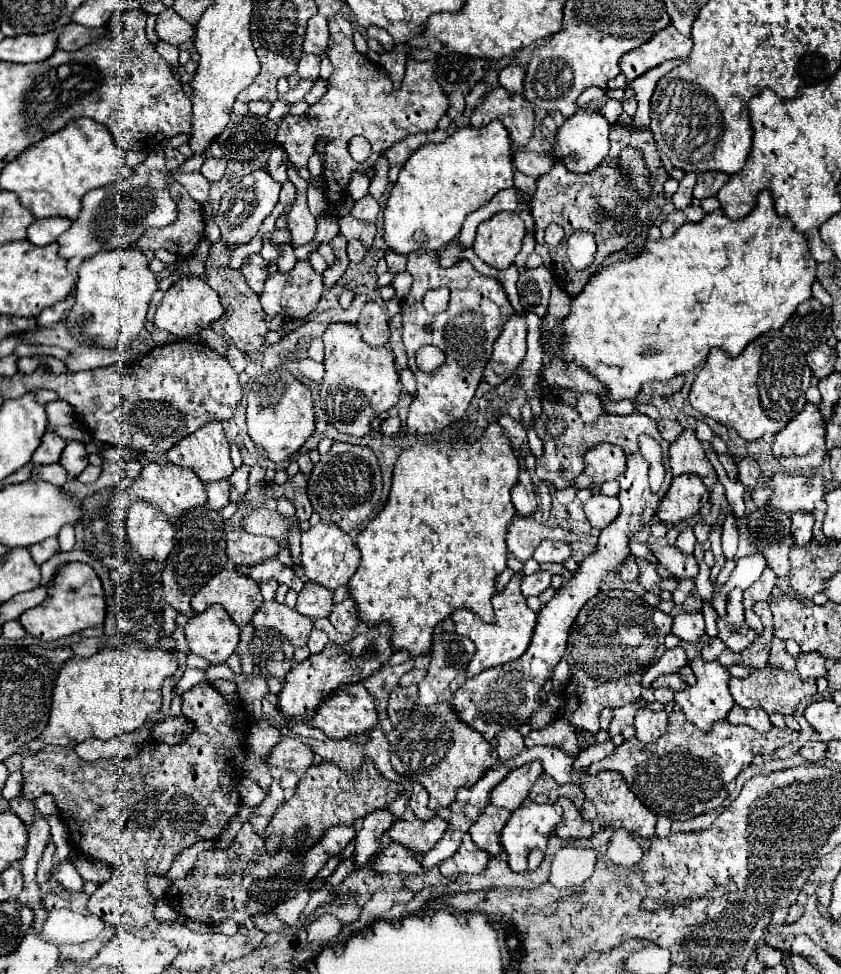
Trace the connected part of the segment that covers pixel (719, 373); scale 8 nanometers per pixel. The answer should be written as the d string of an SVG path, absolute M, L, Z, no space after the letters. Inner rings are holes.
M781 329L767 331L753 339L739 357L729 359L721 349L711 349L703 369L691 385L691 407L721 425L735 429L739 437L755 441L765 433L781 431L805 407L805 393L809 389L811 369L805 351L797 349ZM759 375L763 375L763 389L757 389Z

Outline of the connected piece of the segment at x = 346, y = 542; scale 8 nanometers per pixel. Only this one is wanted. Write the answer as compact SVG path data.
M317 523L309 531L301 533L301 565L305 575L313 583L319 583L331 591L339 589L341 585L347 585L359 567L359 559L361 557L357 545L351 541L349 535L343 533L343 529L339 529L333 523L331 525Z

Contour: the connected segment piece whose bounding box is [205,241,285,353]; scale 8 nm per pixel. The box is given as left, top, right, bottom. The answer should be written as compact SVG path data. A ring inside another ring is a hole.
M217 241L217 243L211 245L209 257L205 261L207 283L219 293L219 297L225 305L225 313L217 321L211 323L211 329L217 335L221 335L229 345L235 345L239 351L253 353L253 351L259 351L259 347L263 345L263 335L269 329L279 329L285 317L281 317L281 315L267 317L265 315L265 311L261 309L261 303L259 303L259 295L247 285L241 271L229 267L229 255L231 255L232 249L234 248L227 245L227 243Z

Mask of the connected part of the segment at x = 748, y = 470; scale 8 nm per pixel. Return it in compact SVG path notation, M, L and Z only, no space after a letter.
M741 459L741 461L737 461L737 467L739 467L739 481L745 487L755 489L761 479L761 467L753 459Z

